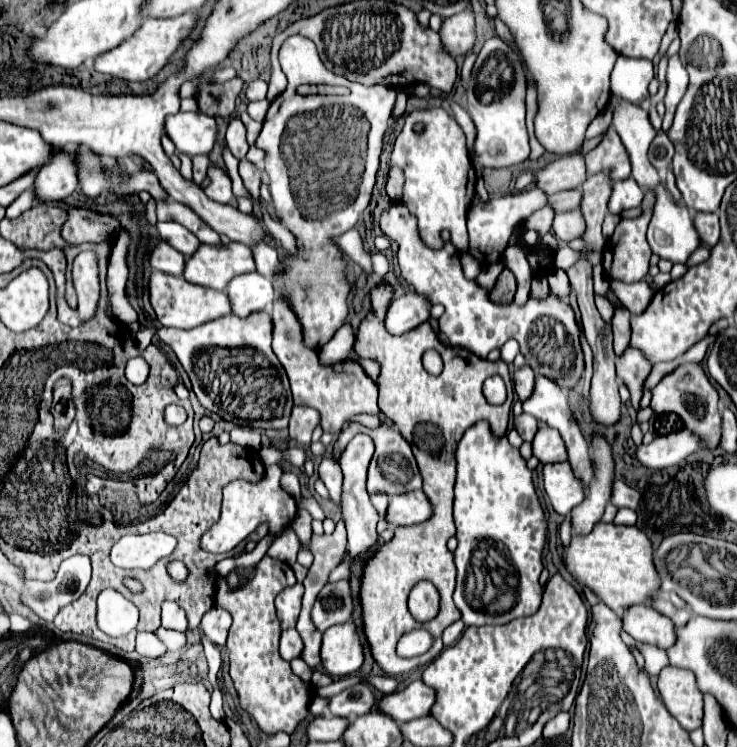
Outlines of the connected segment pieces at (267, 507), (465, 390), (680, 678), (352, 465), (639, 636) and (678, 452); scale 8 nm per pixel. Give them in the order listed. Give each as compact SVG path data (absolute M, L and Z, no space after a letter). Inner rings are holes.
M270 465L266 469L266 475L260 479L260 483L250 483L250 481L244 481L244 479L228 483L224 487L222 517L214 527L203 534L200 541L202 549L215 554L229 552L231 548L245 540L262 523L268 525L270 535L276 535L282 529L286 529L294 521L298 507L296 507L294 497L288 495L280 487L280 475L282 475L282 467L280 465Z
M380 285L372 289L372 311L360 325L354 351L358 353L360 359L374 359L382 365L382 371L378 377L378 387L380 387L378 405L380 405L380 411L388 419L394 421L402 437L412 447L412 453L418 461L418 469L424 479L422 491L426 493L432 505L432 517L418 525L396 527L392 541L378 545L364 559L358 599L362 605L364 635L370 645L370 653L374 661L386 675L402 675L420 665L430 663L444 649L442 639L440 639L442 631L462 617L458 607L452 601L454 583L456 583L456 567L454 567L454 555L446 547L446 541L456 533L454 517L452 517L454 481L456 481L456 447L464 431L478 421L488 421L494 437L498 435L502 437L506 433L514 387L508 373L508 365L504 361L488 361L488 359L480 359L478 355L470 355L470 351L444 347L438 341L428 321L400 337L386 333L386 329L382 327L382 319L390 301L392 301L392 289L388 285ZM428 349L436 349L444 361L444 369L436 377L426 373L426 369L422 367L422 355ZM492 375L500 375L508 387L508 399L506 403L498 407L490 405L482 395L482 383ZM420 423L430 429L428 437L414 435L414 429ZM422 579L432 581L438 587L440 597L442 597L440 615L436 615L428 623L418 623L416 619L412 619L406 607L406 599L412 585ZM412 629L426 629L434 637L434 645L420 657L402 659L396 655L396 643L404 633Z
M664 667L658 675L658 689L664 705L684 729L692 731L702 727L702 693L692 671Z
M356 435L346 449L340 453L340 467L344 473L344 485L342 485L342 499L340 499L340 509L342 509L342 521L346 523L348 531L348 553L354 557L364 557L372 551L372 547L378 541L376 533L376 523L378 523L378 511L372 507L368 491L366 491L366 469L372 459L375 447L372 439L368 435Z
M632 605L624 611L622 631L626 631L638 643L648 643L660 649L674 643L672 621L648 605Z
M682 429L676 433L670 433L666 437L656 437L648 445L638 445L636 447L636 459L648 467L648 469L666 469L672 465L678 465L684 461L688 455L698 451L700 439L690 435L690 431Z

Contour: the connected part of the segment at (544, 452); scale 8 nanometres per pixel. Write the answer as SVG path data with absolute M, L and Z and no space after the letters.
M542 425L534 435L532 455L538 457L540 463L566 461L566 445L562 443L562 437L554 429Z

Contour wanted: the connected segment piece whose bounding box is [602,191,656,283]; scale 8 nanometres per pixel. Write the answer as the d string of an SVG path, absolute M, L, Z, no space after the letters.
M646 191L642 205L640 205L642 213L636 219L622 219L616 225L616 231L608 239L606 249L602 253L602 265L604 265L604 271L606 271L608 279L622 281L622 283L636 283L636 281L642 281L646 277L648 265L650 265L650 255L652 255L650 245L646 241L646 227L650 223L652 211L654 211L655 199L656 193L654 191Z

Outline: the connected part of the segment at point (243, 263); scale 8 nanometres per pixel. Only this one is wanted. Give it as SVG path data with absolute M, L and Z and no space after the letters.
M230 241L228 245L200 243L194 255L186 259L184 279L196 285L224 291L226 283L234 275L250 273L254 269L256 267L254 267L252 251L244 243L236 243L236 241Z

